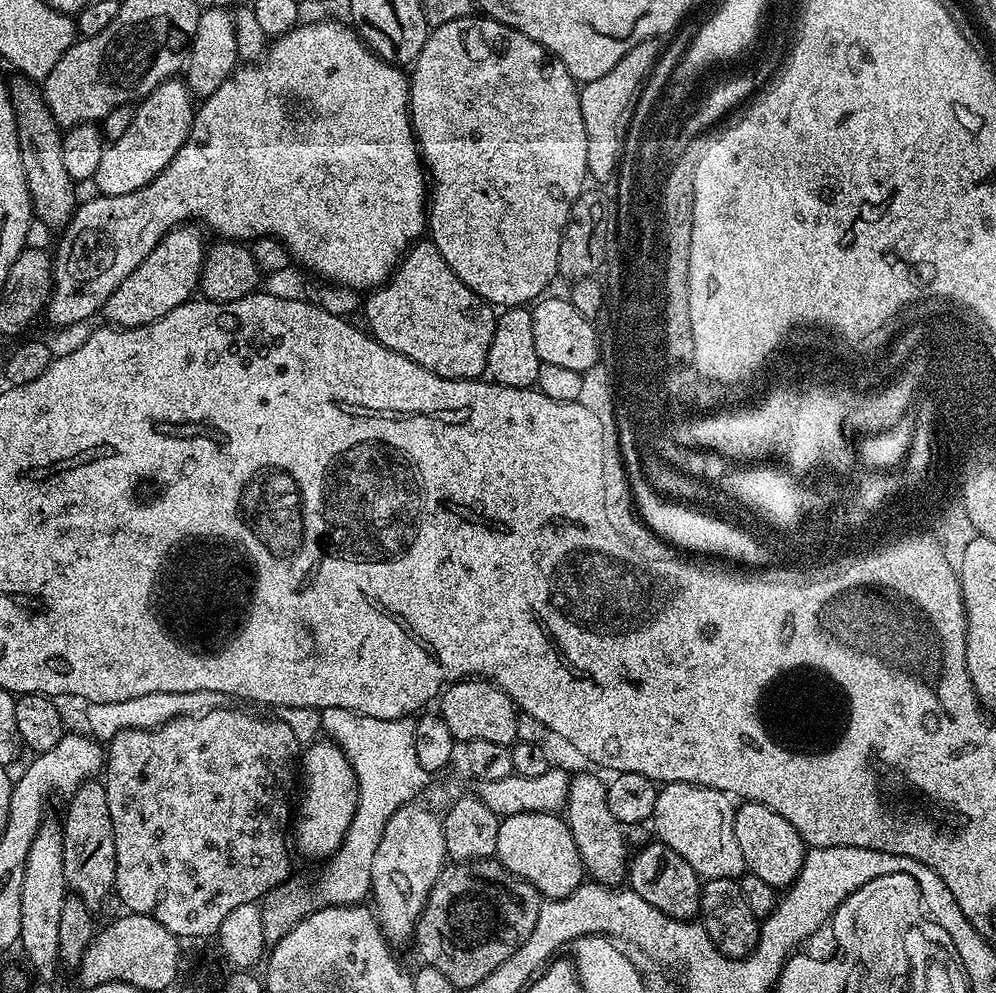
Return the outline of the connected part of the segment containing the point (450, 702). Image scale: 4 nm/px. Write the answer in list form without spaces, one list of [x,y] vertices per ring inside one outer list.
[[[457,679],[441,691],[438,697],[439,704],[438,715],[446,722],[446,726],[450,726],[450,734],[458,742],[483,738],[485,742],[511,745],[516,740],[518,709],[511,698],[491,680]]]

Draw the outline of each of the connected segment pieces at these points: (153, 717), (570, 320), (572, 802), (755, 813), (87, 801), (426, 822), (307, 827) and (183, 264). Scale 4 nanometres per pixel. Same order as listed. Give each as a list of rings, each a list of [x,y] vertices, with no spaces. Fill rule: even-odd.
[[[190,690],[189,692],[155,692],[141,694],[139,698],[126,698],[126,702],[98,702],[85,707],[84,720],[88,723],[87,735],[94,740],[113,740],[122,730],[146,730],[157,728],[179,716],[201,716],[203,712],[233,707],[233,697],[214,690]]]
[[[552,295],[537,299],[530,308],[534,326],[534,350],[538,350],[538,358],[545,364],[567,366],[570,370],[588,374],[601,359],[601,337],[597,325],[578,314],[571,299],[564,297],[563,300],[560,296]]]
[[[580,772],[570,779],[566,819],[570,834],[578,846],[578,854],[584,863],[584,871],[597,884],[620,886],[630,872],[630,851],[624,841],[625,829],[610,814],[608,786],[592,772]]]
[[[741,803],[735,809],[735,814],[734,838],[738,838],[738,846],[742,846],[745,869],[775,890],[787,889],[798,878],[804,865],[806,845],[798,830],[794,830],[794,826],[790,826],[782,814],[764,804]]]
[[[99,779],[85,780],[67,797],[64,825],[64,873],[69,889],[85,904],[95,906],[107,898],[116,882],[114,826],[110,822],[110,802]]]
[[[420,802],[404,804],[394,810],[394,818],[386,822],[382,842],[378,842],[374,866],[370,866],[370,904],[389,944],[399,946],[415,937],[416,923],[438,874],[446,866],[447,855],[444,825],[439,815],[423,808]]]
[[[317,738],[303,749],[302,784],[303,780],[304,789],[301,792],[299,789],[298,803],[294,808],[294,848],[312,860],[323,861],[339,850],[344,843],[346,830],[350,830],[350,822],[354,822],[354,810],[358,806],[358,782],[346,754],[334,740],[327,738]]]
[[[181,226],[168,232],[162,242],[150,250],[148,257],[118,285],[114,294],[110,294],[102,309],[102,316],[108,319],[105,321],[117,328],[146,326],[193,299],[206,259],[203,234],[196,226]]]

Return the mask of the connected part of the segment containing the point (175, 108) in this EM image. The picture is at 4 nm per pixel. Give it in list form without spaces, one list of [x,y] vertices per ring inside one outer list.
[[[173,78],[159,84],[149,96],[135,105],[130,126],[122,134],[122,138],[111,141],[102,154],[102,162],[98,162],[98,170],[94,177],[95,191],[102,196],[114,194],[130,194],[134,190],[142,190],[182,150],[192,128],[194,115],[194,97],[192,89],[183,79]]]

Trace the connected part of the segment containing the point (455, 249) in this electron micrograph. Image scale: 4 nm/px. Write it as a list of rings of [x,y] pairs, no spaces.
[[[473,14],[458,18],[454,22],[435,25],[429,31],[427,42],[410,68],[408,108],[412,111],[412,129],[416,131],[416,143],[420,149],[422,163],[425,169],[430,170],[431,192],[427,231],[433,246],[440,251],[450,270],[467,288],[477,292],[483,300],[493,306],[528,306],[537,298],[543,297],[549,291],[548,283],[554,278],[557,279],[558,246],[562,242],[564,227],[570,218],[574,202],[581,192],[585,191],[584,180],[589,179],[586,126],[582,122],[577,81],[572,79],[561,60],[557,60],[542,45],[534,42],[534,38],[526,38],[526,34],[483,14]]]

